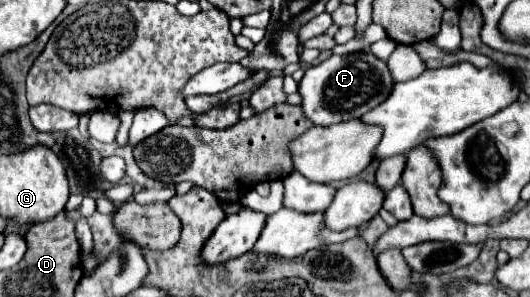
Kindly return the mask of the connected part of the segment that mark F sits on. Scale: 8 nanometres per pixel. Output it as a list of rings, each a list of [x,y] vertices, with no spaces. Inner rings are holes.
[[[369,50],[353,52],[347,56],[331,56],[329,60],[307,68],[303,80],[299,82],[299,94],[303,98],[303,114],[315,126],[331,126],[337,122],[347,122],[361,118],[371,108],[379,106],[387,94],[391,94],[391,74],[385,62],[377,60]]]

